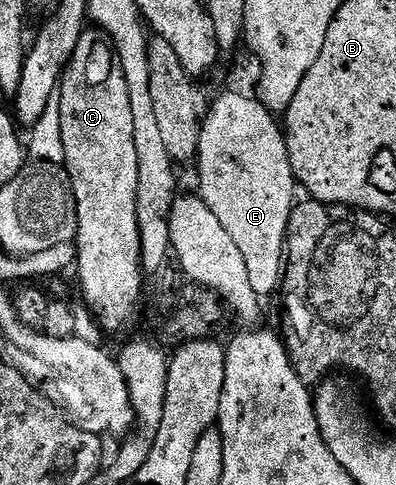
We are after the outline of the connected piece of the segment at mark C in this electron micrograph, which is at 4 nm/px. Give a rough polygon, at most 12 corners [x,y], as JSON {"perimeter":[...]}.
{"perimeter":[[105,30],[64,70],[75,272],[105,335],[136,318],[138,148]]}

